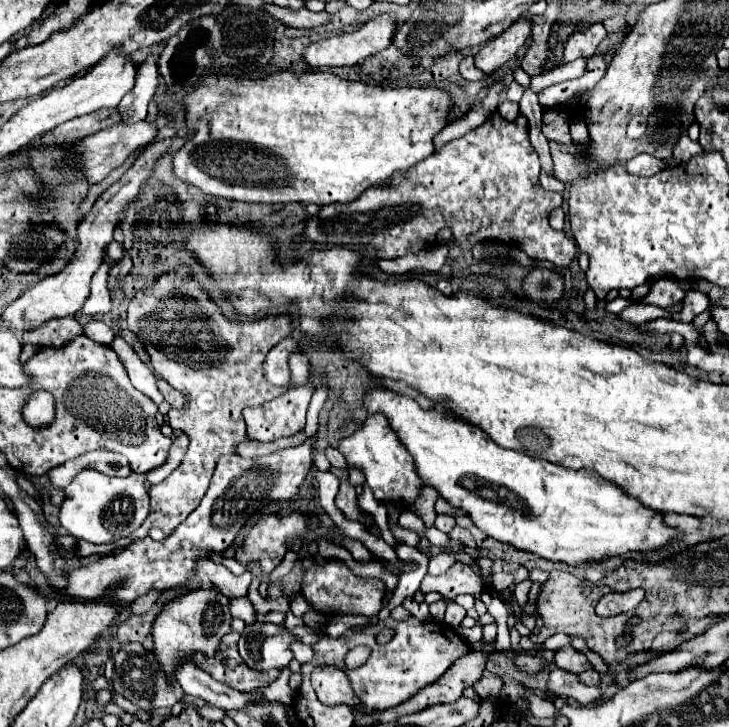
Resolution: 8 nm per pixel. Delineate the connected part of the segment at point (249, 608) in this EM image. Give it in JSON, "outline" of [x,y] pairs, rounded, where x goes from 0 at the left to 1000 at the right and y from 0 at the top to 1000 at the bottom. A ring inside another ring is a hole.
{"outline":[[[328,821],[328,824],[317,824],[317,846],[333,851],[339,860],[350,857],[350,835],[344,832],[344,827],[339,821]]]}

